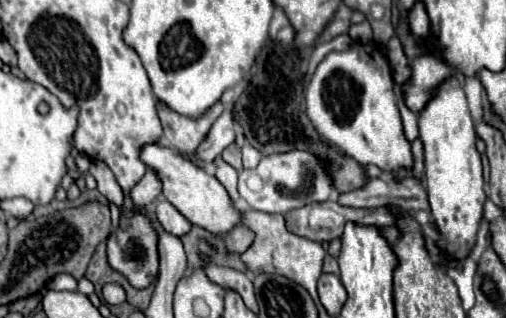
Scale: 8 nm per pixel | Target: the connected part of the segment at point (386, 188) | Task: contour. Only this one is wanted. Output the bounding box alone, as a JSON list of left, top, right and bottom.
[337,165,429,212]

